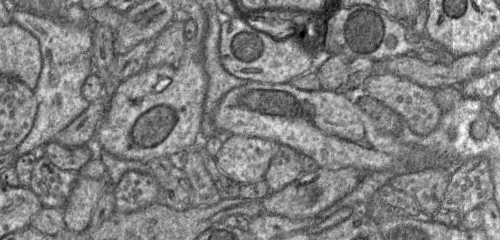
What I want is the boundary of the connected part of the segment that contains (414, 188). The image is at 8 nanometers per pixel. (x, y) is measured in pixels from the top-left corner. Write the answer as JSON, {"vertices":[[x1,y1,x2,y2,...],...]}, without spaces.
{"vertices":[[430,167,418,172,396,175,389,184,414,197,422,216,432,218,440,209,451,173,452,169,446,167]]}

